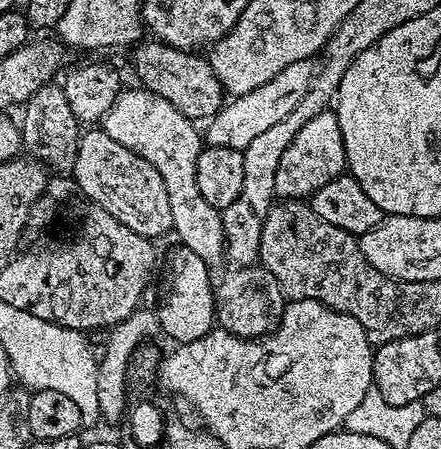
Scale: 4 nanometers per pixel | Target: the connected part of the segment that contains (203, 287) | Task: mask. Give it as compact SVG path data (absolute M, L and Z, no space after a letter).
M176 244L167 254L156 313L159 331L174 340L173 343L187 344L196 341L214 327L214 288L212 280L210 284L209 272L209 265L198 254L181 244Z

